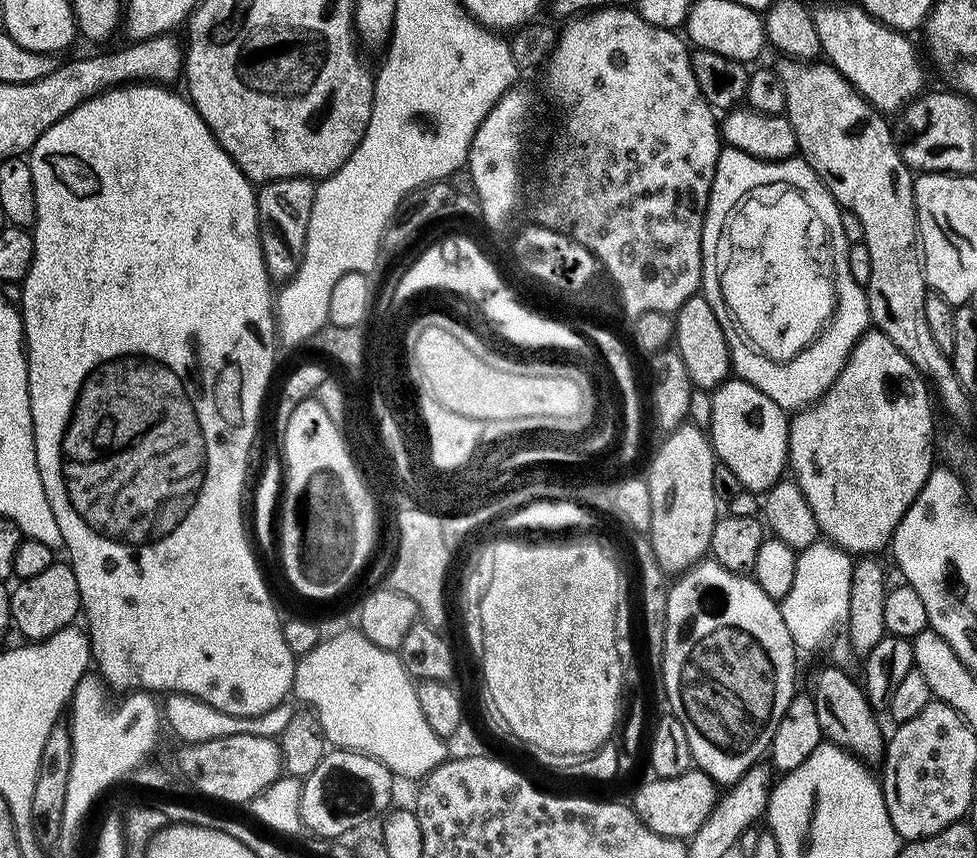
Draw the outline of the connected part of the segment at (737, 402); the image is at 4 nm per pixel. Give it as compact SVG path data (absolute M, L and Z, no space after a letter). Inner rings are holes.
M739 378L725 380L711 395L710 439L717 461L730 466L730 471L738 477L738 482L742 482L745 490L755 494L769 492L789 467L789 413L779 408L770 398L766 398L762 390Z

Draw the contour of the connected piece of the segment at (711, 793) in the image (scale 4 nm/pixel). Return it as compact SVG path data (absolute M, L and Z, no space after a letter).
M689 770L677 776L652 778L636 792L634 807L640 821L656 834L669 836L675 840L690 838L706 822L706 818L714 810L718 799L718 786L704 772Z

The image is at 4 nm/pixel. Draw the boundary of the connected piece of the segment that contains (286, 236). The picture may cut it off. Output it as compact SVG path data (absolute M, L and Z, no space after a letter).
M309 177L278 178L256 188L258 234L266 270L273 281L284 282L298 270L306 246L306 230L310 226L310 210L314 210L316 184Z

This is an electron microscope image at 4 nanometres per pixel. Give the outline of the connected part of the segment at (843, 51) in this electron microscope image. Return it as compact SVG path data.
M859 3L824 4L812 12L812 21L818 30L820 51L826 57L827 63L835 66L852 83L854 90L858 90L858 94L862 94L862 98L866 98L866 102L877 112L903 113L904 109L925 91L924 68L916 57L915 46L908 41L909 37L875 20Z

